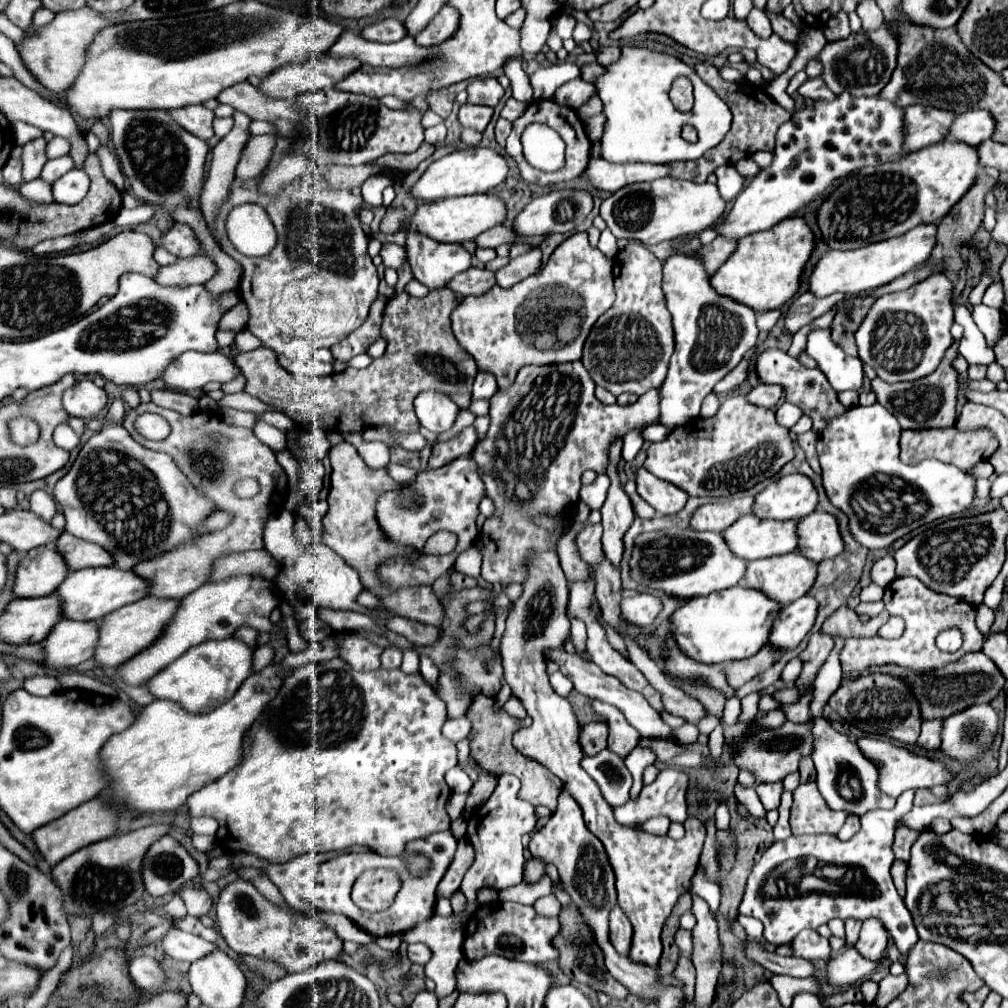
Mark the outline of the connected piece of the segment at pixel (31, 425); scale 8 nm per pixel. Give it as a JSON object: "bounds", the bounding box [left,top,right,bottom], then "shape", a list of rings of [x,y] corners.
{"bounds":[8,417,40,445],"shape":[[[14,417],[8,423],[8,429],[10,429],[10,437],[18,445],[30,445],[40,437],[40,427],[30,417]]]}

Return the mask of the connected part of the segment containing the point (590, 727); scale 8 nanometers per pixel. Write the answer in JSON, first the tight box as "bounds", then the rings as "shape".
{"bounds":[580,721,608,755],"shape":[[[604,721],[588,723],[580,733],[580,747],[584,755],[596,755],[602,749],[606,749],[606,737],[608,737],[608,725],[604,725]]]}

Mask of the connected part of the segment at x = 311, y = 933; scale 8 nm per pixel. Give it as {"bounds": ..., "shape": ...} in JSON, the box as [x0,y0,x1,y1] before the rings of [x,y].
{"bounds":[216,879,342,973],"shape":[[[236,879],[220,891],[216,903],[216,929],[232,951],[276,961],[288,973],[302,972],[320,961],[336,959],[342,951],[342,939],[332,927],[322,923],[318,917],[294,913],[270,903],[244,879]]]}

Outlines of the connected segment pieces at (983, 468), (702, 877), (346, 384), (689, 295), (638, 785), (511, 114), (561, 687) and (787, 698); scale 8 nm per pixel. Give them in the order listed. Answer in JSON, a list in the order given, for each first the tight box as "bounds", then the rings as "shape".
[{"bounds":[968,461,994,479],"shape":[[[981,461],[972,469],[969,469],[968,473],[970,473],[970,475],[972,475],[975,479],[989,478],[994,473],[994,467],[989,461]]]},{"bounds":[690,865,720,915],"shape":[[[700,865],[698,867],[698,873],[692,877],[692,887],[690,887],[690,893],[702,897],[708,905],[710,905],[710,911],[712,915],[718,911],[718,905],[720,905],[720,887],[712,881],[708,881],[706,873],[704,873],[704,867]]]},{"bounds":[234,289,478,433],"shape":[[[440,289],[422,299],[408,293],[392,297],[384,309],[382,337],[388,341],[386,353],[372,361],[366,369],[346,369],[322,379],[304,379],[286,373],[276,353],[268,347],[260,347],[250,353],[238,353],[234,363],[246,377],[248,395],[274,405],[286,413],[300,429],[320,427],[344,433],[348,429],[366,429],[372,425],[388,425],[398,431],[418,431],[416,413],[412,411],[414,397],[424,389],[436,389],[452,395],[452,401],[460,409],[468,409],[472,397],[472,383],[478,373],[472,355],[458,345],[458,377],[456,377],[456,337],[450,329],[450,313],[462,295]]]},{"bounds":[660,253,758,429],"shape":[[[678,253],[664,261],[662,291],[674,323],[676,349],[670,359],[668,377],[660,387],[660,423],[674,429],[700,415],[702,399],[742,361],[744,353],[756,345],[758,327],[754,309],[712,289],[710,275],[698,253]]]},{"bounds":[626,747,656,797],"shape":[[[636,747],[628,757],[626,757],[626,769],[632,773],[632,789],[630,789],[630,797],[640,795],[640,789],[644,787],[642,783],[642,771],[644,767],[656,763],[656,753],[652,753],[652,749],[648,747]]]},{"bounds":[502,97,526,121],"shape":[[[510,97],[508,101],[506,101],[506,105],[504,105],[504,109],[502,109],[502,117],[504,119],[508,119],[508,121],[514,121],[514,119],[518,119],[522,113],[524,113],[524,109],[526,109],[526,105],[524,103],[520,103],[520,101],[516,101],[514,97]]]},{"bounds":[550,673,572,697],"shape":[[[552,673],[550,675],[550,683],[552,683],[554,691],[558,695],[562,695],[562,697],[566,697],[572,691],[572,681],[566,675],[562,675],[562,673]]]},{"bounds":[772,687,798,705],"shape":[[[784,687],[784,689],[776,691],[772,697],[774,697],[774,699],[776,699],[780,705],[796,703],[796,699],[798,699],[798,689],[794,689],[794,687]]]}]

